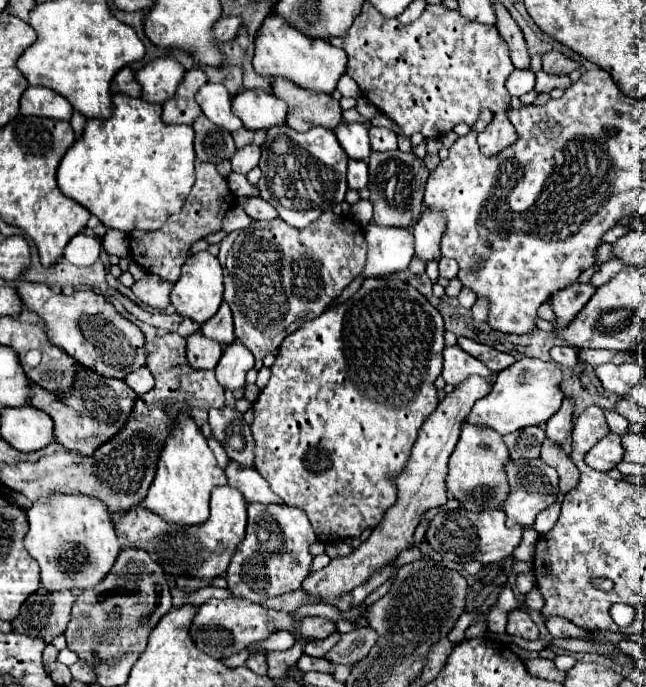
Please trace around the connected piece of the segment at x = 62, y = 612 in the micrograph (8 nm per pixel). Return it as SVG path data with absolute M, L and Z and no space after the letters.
M38 590L28 596L20 608L20 616L12 622L12 630L28 636L38 636L50 644L56 636L64 634L70 620L74 594L70 590L46 592Z

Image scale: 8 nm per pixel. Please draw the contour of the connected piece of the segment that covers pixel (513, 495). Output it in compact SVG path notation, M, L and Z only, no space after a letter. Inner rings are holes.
M536 458L536 460L510 460L510 462L506 462L504 470L508 476L508 484L510 484L510 492L502 504L502 508L506 512L506 524L508 526L514 526L514 524L532 526L538 512L542 512L546 506L556 502L558 474L554 468L550 468L540 458Z

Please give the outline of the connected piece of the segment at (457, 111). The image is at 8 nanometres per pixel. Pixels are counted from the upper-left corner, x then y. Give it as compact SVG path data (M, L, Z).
M364 2L360 16L354 20L350 30L342 36L330 38L330 44L348 54L346 74L356 80L362 96L370 104L374 104L402 128L404 136L420 132L424 138L440 138L460 122L472 126L478 120L478 114L484 108L490 108L494 112L494 120L484 132L478 134L482 154L496 156L516 142L516 130L506 116L506 110L510 108L510 94L504 88L504 82L514 66L508 58L508 46L504 46L504 40L500 34L496 34L494 26L464 22L456 10L448 10L442 4L428 4L418 20L412 24L402 24L396 18L384 18L370 2Z

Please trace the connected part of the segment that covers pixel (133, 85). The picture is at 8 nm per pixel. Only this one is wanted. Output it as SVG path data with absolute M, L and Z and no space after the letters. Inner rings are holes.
M126 66L122 68L112 80L112 94L126 94L126 96L140 96L140 84L134 80L134 72Z

